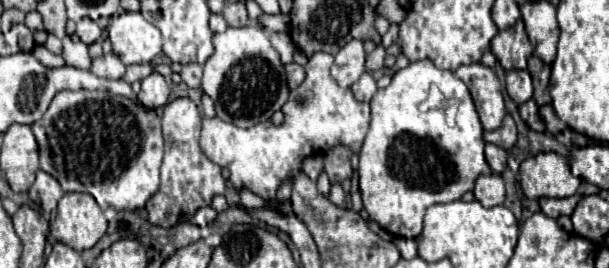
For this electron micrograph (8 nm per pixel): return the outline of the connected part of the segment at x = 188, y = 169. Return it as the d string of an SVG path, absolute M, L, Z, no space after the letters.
M176 98L164 106L162 132L164 132L164 160L160 170L160 188L146 202L148 222L160 228L172 228L180 222L190 222L198 208L210 206L212 198L224 194L226 180L220 174L220 166L212 164L200 150L198 138L202 128L202 116L198 106L190 98Z

